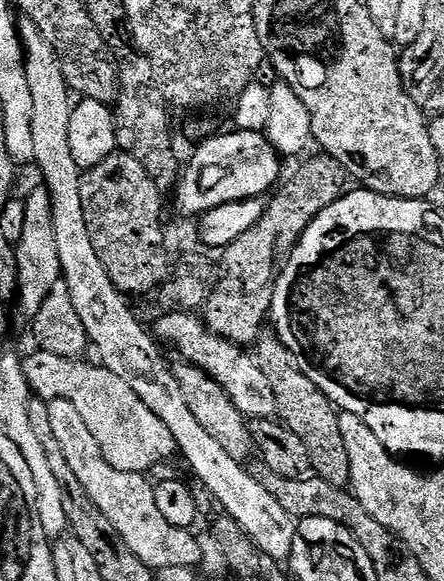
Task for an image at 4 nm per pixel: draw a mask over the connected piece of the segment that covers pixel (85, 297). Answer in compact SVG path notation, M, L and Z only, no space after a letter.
M21 16L18 21L21 43L24 46L24 65L26 77L29 79L30 95L33 99L33 147L36 156L35 168L40 168L44 176L43 188L48 190L52 196L52 214L54 215L54 239L58 243L58 263L62 280L70 289L71 298L74 299L75 310L82 319L86 329L86 335L91 348L100 352L99 360L105 369L109 369L123 380L138 395L142 401L170 429L170 434L176 440L179 456L188 460L195 475L201 483L212 492L211 498L224 507L223 511L229 518L236 520L254 543L266 551L276 561L287 562L294 547L297 522L282 507L282 503L270 491L266 491L264 481L261 478L251 477L245 466L230 457L229 452L218 443L214 436L203 429L202 424L194 417L190 407L187 406L186 398L182 395L182 389L178 385L178 379L173 373L173 366L164 362L160 354L161 346L157 338L151 332L144 330L142 322L136 318L134 310L128 306L129 298L116 289L111 281L111 275L102 265L102 259L98 259L98 253L94 251L91 243L90 231L87 230L86 218L82 209L82 197L79 195L82 170L78 163L74 163L74 155L70 155L70 115L74 104L73 94L70 92L66 76L62 71L62 63L54 51L54 47L46 39L46 35L40 33L40 28L34 24L28 16Z

